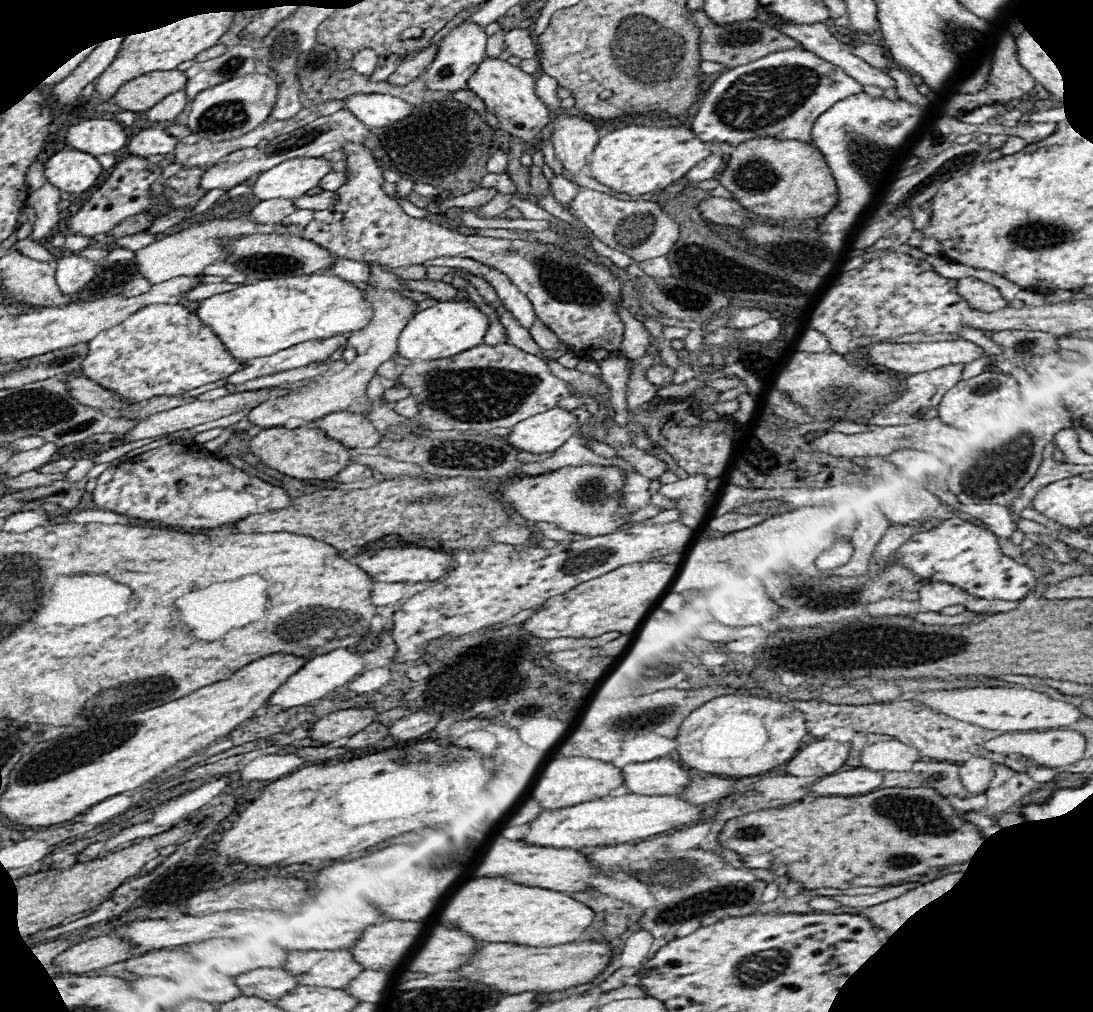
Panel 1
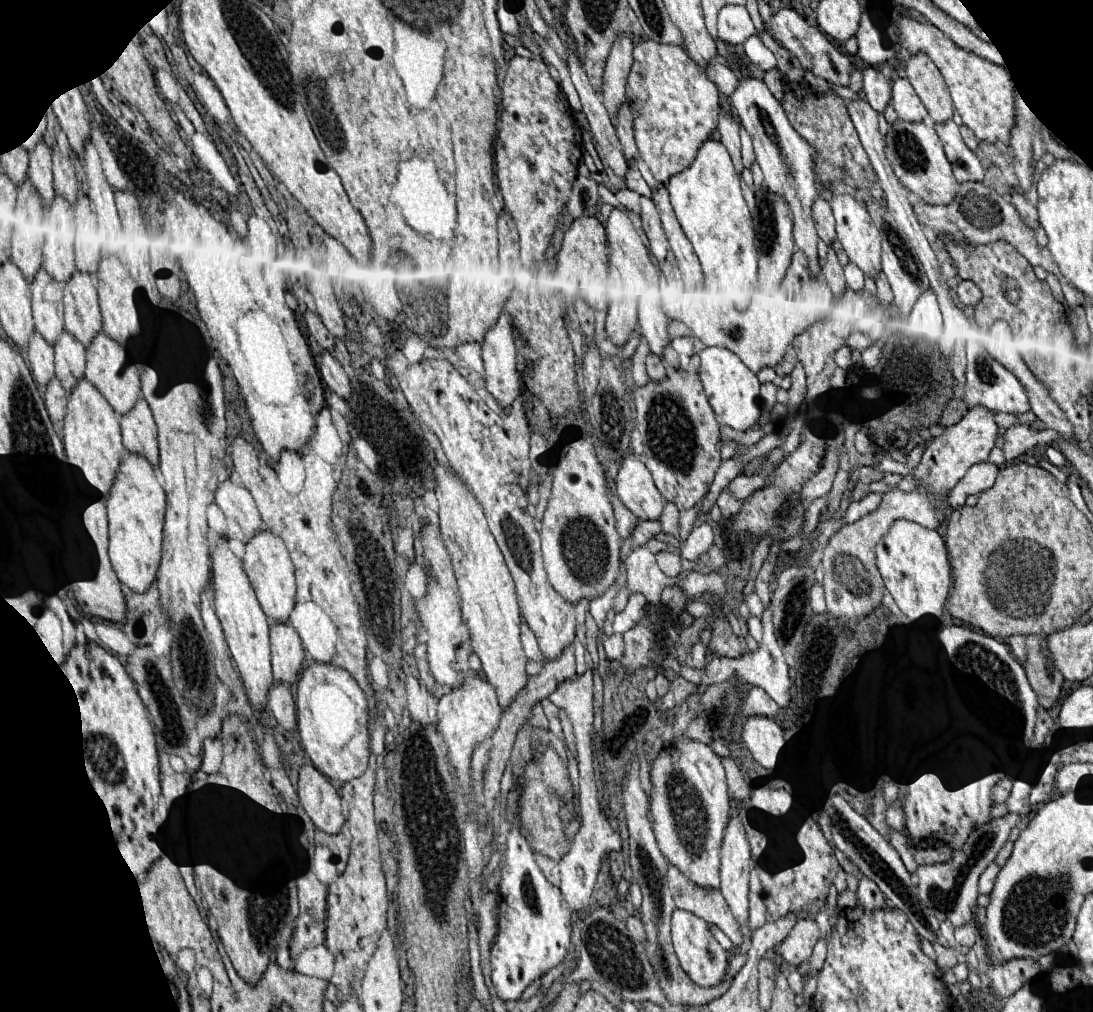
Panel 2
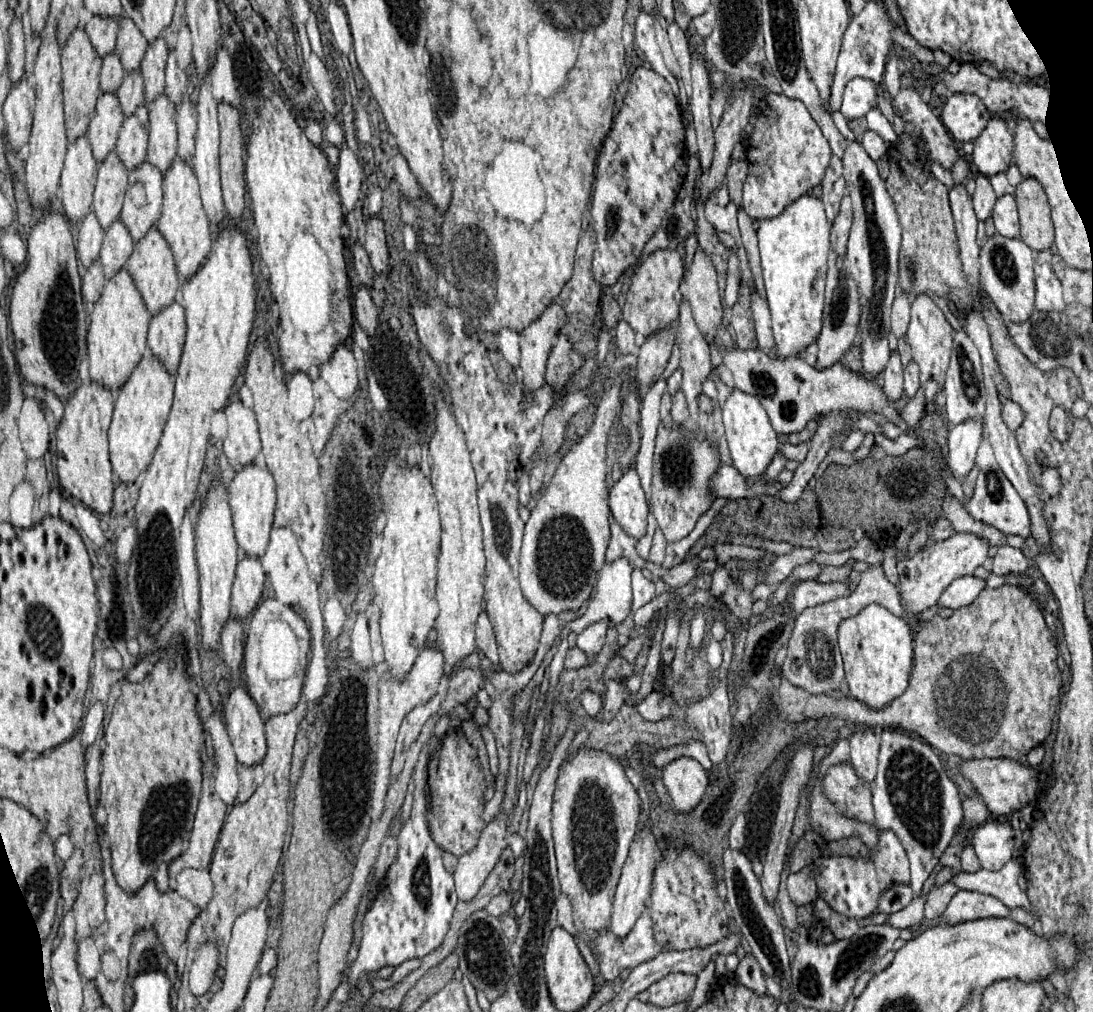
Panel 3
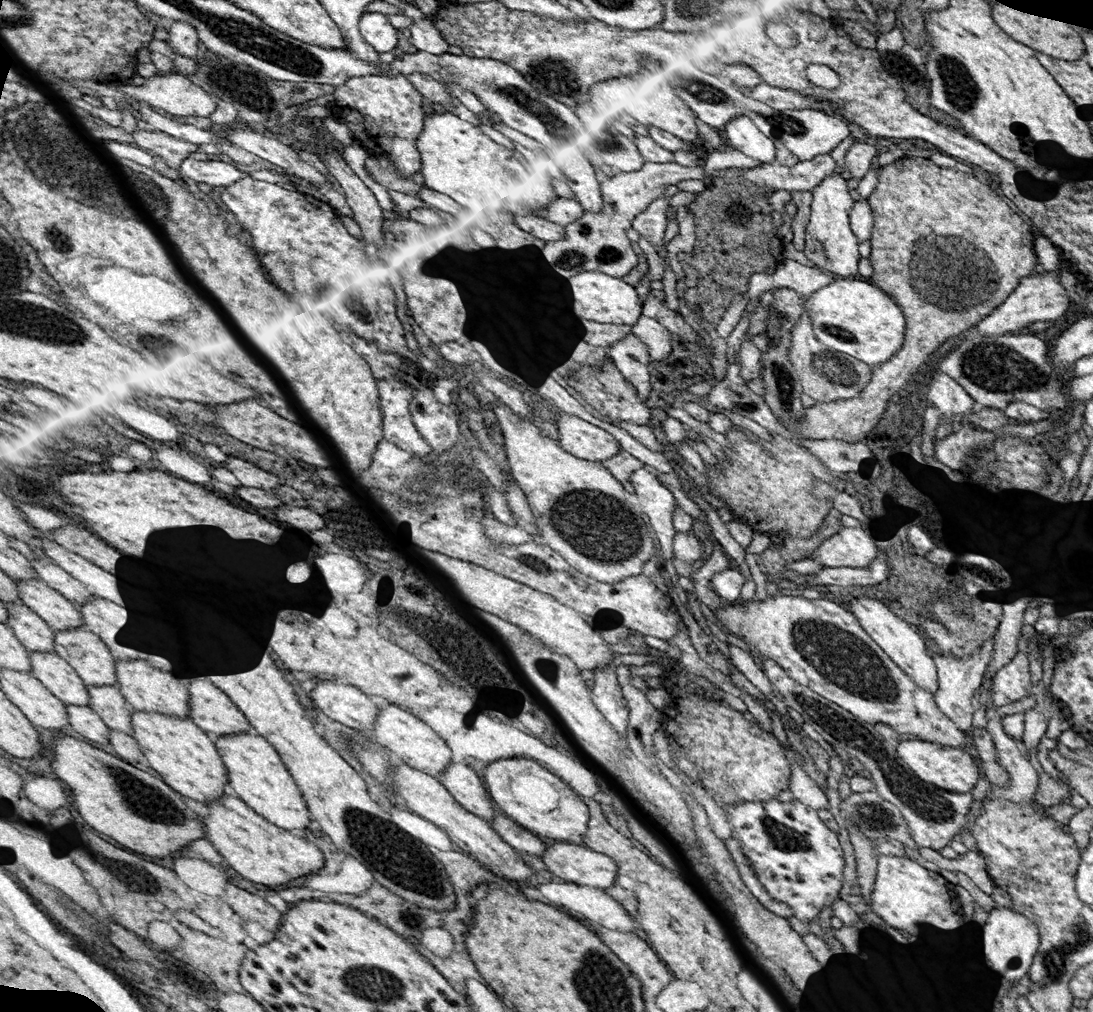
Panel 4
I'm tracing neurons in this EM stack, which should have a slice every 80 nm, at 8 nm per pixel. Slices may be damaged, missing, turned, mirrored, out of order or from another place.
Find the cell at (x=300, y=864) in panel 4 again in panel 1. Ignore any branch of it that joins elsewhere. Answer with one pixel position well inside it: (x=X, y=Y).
(x=514, y=969)

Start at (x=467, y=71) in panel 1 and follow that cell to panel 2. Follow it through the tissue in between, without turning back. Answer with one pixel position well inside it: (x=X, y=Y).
(x=988, y=384)

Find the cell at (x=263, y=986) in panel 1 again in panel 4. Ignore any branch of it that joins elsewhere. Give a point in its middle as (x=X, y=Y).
(x=37, y=636)

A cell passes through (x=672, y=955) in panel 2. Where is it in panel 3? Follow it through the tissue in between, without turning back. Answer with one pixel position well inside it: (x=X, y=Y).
(x=526, y=998)

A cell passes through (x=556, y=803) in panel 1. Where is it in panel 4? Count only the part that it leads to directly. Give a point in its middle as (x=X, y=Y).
(x=401, y=732)

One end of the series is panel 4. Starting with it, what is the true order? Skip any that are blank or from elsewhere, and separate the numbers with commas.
4, 3, 2, 1

